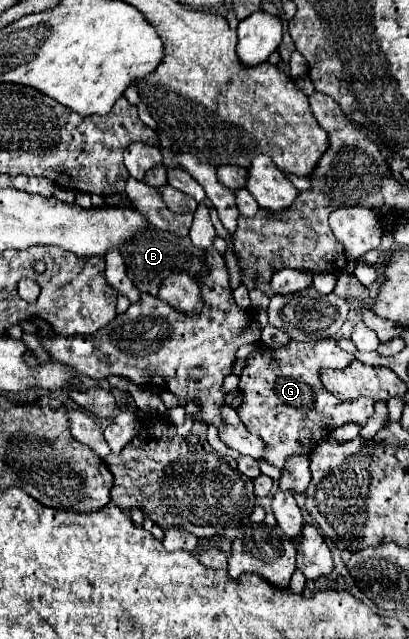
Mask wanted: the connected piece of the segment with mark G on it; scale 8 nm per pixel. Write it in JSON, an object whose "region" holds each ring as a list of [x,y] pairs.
{"region":[[[330,337],[330,339],[318,339],[318,341],[296,341],[296,339],[290,339],[286,347],[278,347],[278,349],[270,349],[270,347],[266,347],[264,343],[258,343],[258,345],[256,345],[256,349],[254,349],[254,351],[250,353],[250,357],[246,359],[246,367],[242,369],[242,375],[240,375],[238,389],[240,389],[240,393],[242,393],[242,405],[240,405],[236,411],[238,411],[240,419],[242,419],[242,423],[248,427],[248,431],[250,431],[250,433],[256,433],[256,435],[266,443],[264,459],[266,459],[268,463],[272,463],[272,465],[276,465],[276,467],[284,467],[284,461],[286,461],[290,455],[294,455],[294,453],[306,453],[306,455],[308,455],[308,453],[314,449],[314,445],[316,445],[320,439],[328,437],[336,427],[340,427],[340,425],[344,425],[344,423],[350,423],[350,421],[354,421],[354,423],[366,423],[366,419],[372,415],[372,409],[370,409],[370,413],[364,413],[364,417],[362,417],[362,401],[340,403],[332,393],[328,393],[328,391],[322,387],[322,383],[320,383],[320,379],[318,379],[318,369],[320,369],[320,367],[336,367],[336,369],[338,369],[338,367],[346,367],[352,359],[354,359],[354,355],[342,351],[342,349],[338,347],[338,341],[332,339],[332,337]]]}

